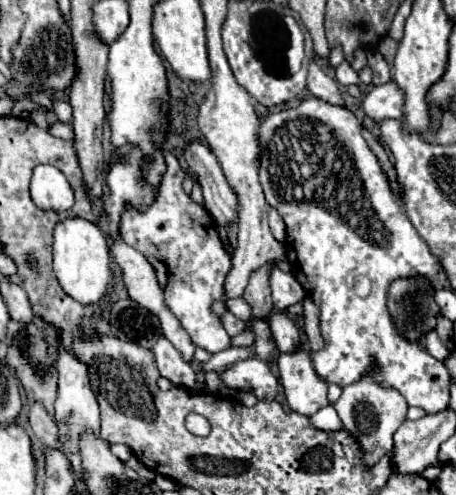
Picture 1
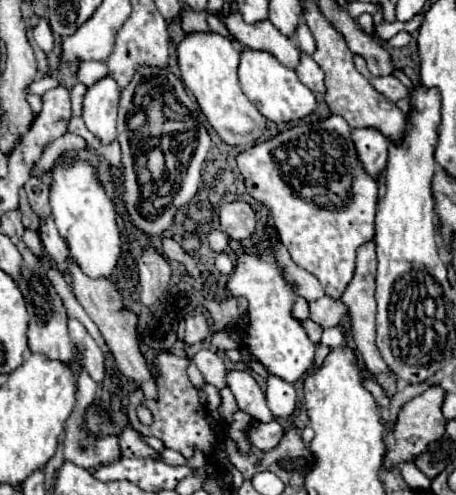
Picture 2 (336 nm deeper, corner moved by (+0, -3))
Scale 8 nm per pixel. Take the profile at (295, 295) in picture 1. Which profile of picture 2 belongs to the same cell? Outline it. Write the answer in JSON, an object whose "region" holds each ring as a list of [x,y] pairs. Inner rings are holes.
{"region":[[[330,296],[308,302],[308,308],[310,308],[310,320],[320,324],[322,328],[332,328],[346,316],[344,304]]]}

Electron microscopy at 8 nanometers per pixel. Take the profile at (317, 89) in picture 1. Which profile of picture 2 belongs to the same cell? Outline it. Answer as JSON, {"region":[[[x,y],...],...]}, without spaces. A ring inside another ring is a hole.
{"region":[[[222,10],[218,16],[224,22],[224,26],[228,28],[228,32],[242,46],[268,50],[284,66],[288,66],[292,70],[298,68],[300,58],[302,58],[300,48],[294,44],[294,40],[290,36],[284,36],[282,32],[278,32],[278,28],[274,28],[274,24],[270,20],[248,24],[248,22],[244,22],[240,12],[232,12],[232,10],[228,10],[228,12]]]}

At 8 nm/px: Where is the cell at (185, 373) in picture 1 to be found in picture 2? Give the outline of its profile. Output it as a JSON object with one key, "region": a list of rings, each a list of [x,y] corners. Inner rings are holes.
{"region":[[[202,314],[190,316],[186,320],[186,332],[184,332],[184,344],[186,346],[202,342],[206,338],[206,334],[208,334],[208,326],[206,326],[206,318]]]}

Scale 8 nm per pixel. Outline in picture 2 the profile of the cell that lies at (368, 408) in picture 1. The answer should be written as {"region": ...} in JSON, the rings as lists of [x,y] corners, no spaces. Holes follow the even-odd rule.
{"region":[[[374,242],[364,244],[358,250],[358,260],[356,260],[356,272],[352,282],[348,284],[346,292],[342,294],[342,304],[348,310],[348,318],[350,318],[350,334],[354,338],[356,344],[356,352],[360,354],[366,372],[380,384],[380,388],[384,390],[384,394],[388,398],[394,398],[394,394],[398,392],[398,378],[396,374],[386,366],[386,362],[382,360],[378,348],[376,348],[376,328],[374,328],[374,316],[376,316],[376,302],[374,302],[374,284],[376,282],[376,252],[374,252]]]}

